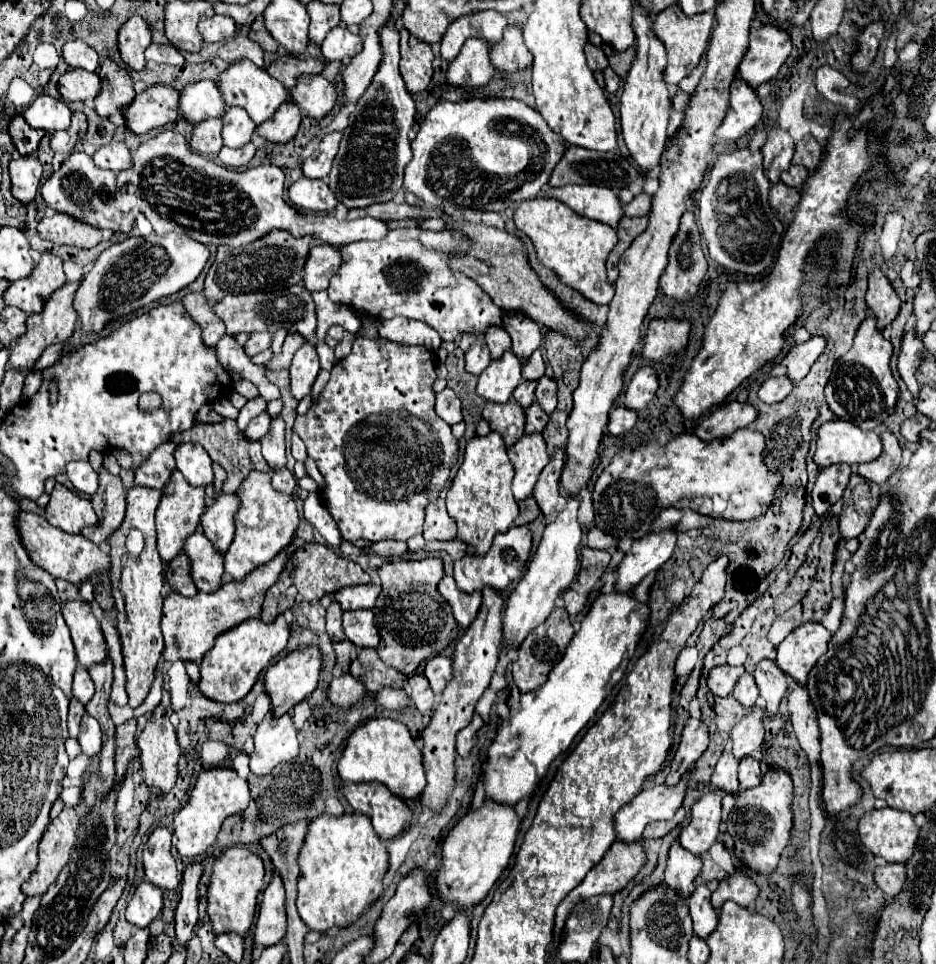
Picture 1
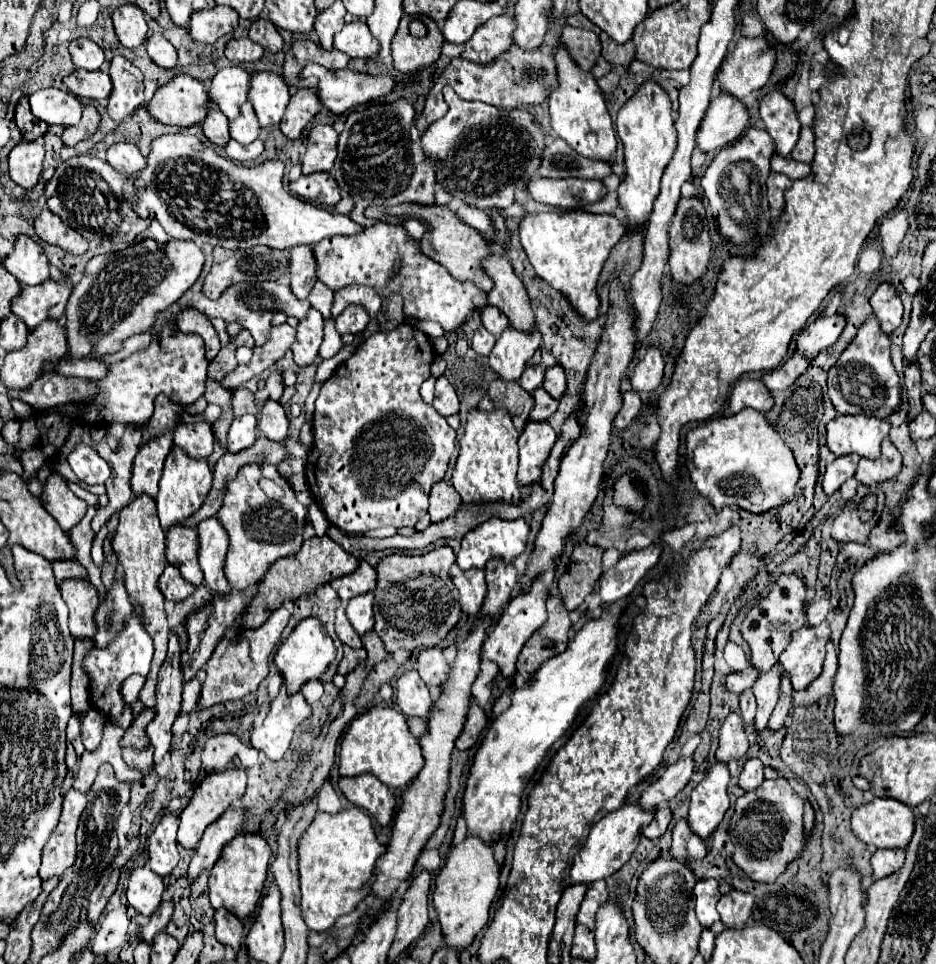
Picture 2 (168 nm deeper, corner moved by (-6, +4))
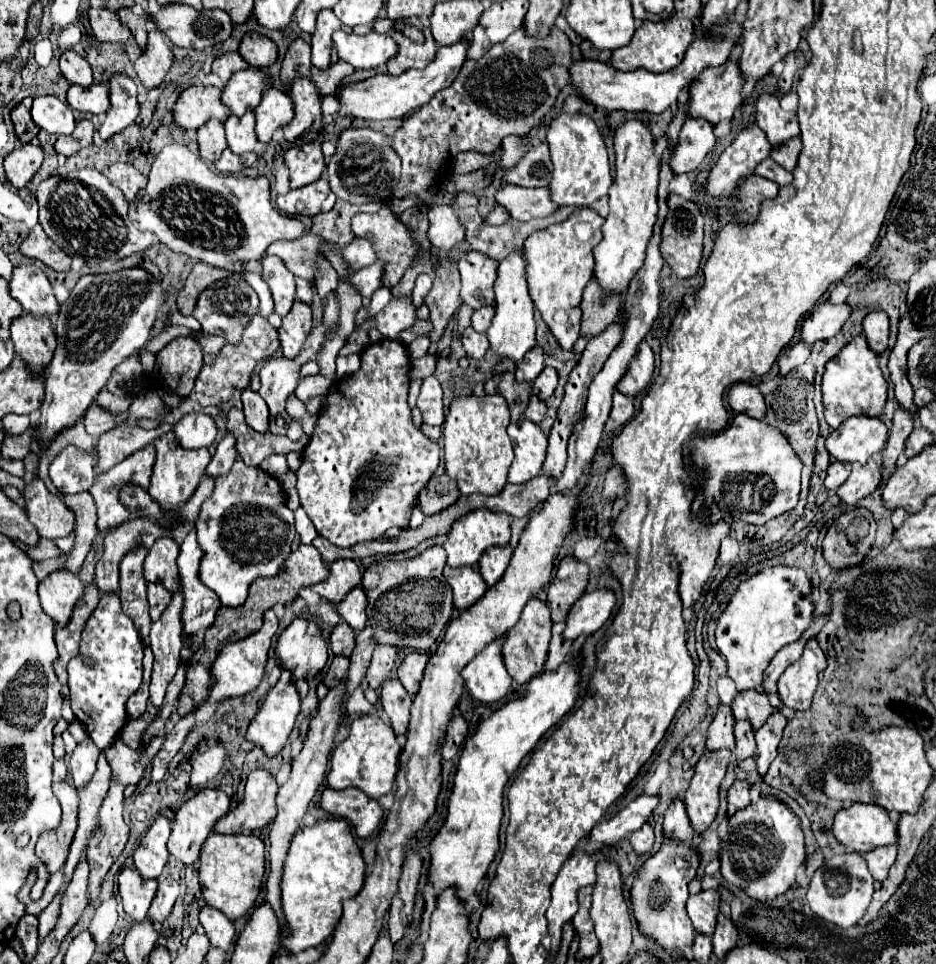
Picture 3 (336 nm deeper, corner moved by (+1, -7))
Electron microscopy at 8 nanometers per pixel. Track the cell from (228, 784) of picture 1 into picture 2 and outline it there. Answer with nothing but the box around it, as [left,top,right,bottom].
[177,768,245,850]

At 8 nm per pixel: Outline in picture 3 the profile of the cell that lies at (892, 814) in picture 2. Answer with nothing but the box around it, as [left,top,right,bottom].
[832,803,898,853]

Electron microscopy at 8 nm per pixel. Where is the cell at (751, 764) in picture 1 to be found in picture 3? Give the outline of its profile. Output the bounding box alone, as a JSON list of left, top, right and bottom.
[728,779,750,809]

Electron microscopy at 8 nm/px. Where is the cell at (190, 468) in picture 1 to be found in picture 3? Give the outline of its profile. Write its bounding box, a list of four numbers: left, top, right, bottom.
[174,413,216,451]

